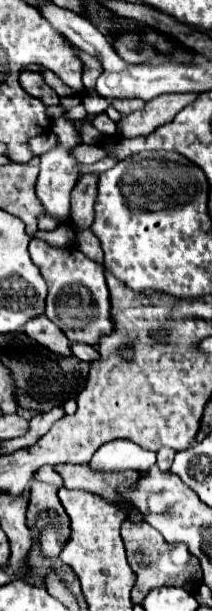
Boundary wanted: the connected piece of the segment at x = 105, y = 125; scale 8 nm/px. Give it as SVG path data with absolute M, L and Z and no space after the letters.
M106 113L96 115L96 117L92 119L92 123L94 123L94 127L96 127L100 133L104 133L104 135L114 135L114 133L116 133L116 125L110 121L110 117L108 117Z

